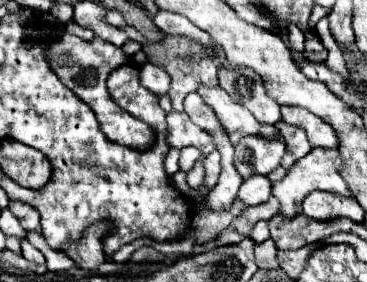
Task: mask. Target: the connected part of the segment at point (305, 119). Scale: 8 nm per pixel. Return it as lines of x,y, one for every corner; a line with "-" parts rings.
282,106
282,120
286,124
302,128
314,148
338,148
340,144
334,128
304,108

